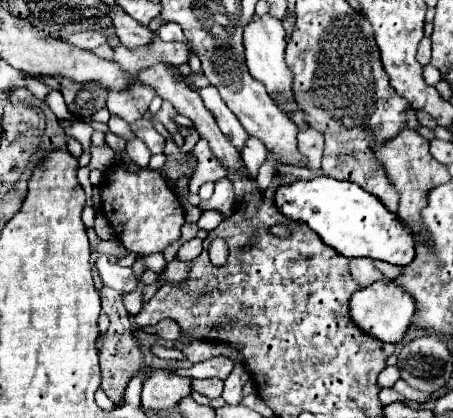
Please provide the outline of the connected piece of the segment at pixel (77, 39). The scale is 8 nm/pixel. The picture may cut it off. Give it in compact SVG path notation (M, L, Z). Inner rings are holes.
M78 32L78 34L72 34L68 42L82 50L94 50L106 42L106 36L102 36L98 32Z

